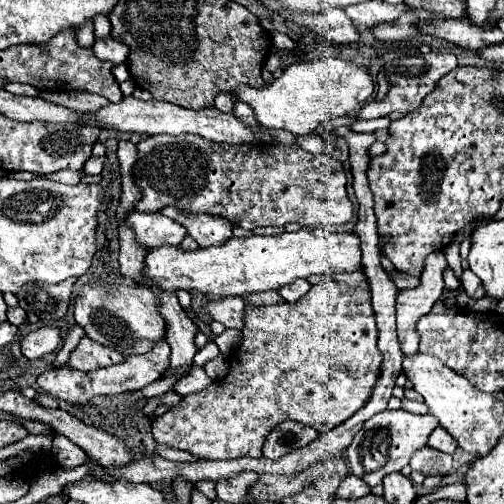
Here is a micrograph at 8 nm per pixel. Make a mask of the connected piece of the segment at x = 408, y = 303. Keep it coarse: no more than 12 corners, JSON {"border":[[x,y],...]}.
{"border":[[443,253],[425,261],[421,283],[397,295],[403,355],[417,353],[415,323],[441,297]]}

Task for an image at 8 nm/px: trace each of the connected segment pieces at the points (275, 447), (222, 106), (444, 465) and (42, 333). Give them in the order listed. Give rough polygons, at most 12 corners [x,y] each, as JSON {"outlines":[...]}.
{"outlines":[[[281,421],[267,435],[263,457],[305,447],[315,437],[313,427]],[[219,93],[215,107],[223,113],[231,113],[235,105],[233,93]],[[423,447],[411,469],[423,475],[447,475],[451,455]],[[41,327],[21,339],[27,359],[41,359],[59,347],[55,327]]]}

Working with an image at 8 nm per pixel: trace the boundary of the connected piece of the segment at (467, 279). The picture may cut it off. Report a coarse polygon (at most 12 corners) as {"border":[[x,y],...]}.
{"border":[[463,271],[461,283],[471,299],[485,295],[475,273]]}

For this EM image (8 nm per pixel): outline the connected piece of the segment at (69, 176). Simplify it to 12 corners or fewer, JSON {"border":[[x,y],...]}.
{"border":[[69,169],[45,176],[65,184],[77,184],[84,173]]}

